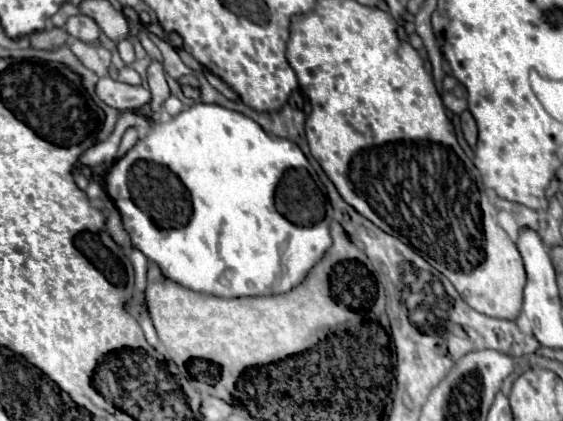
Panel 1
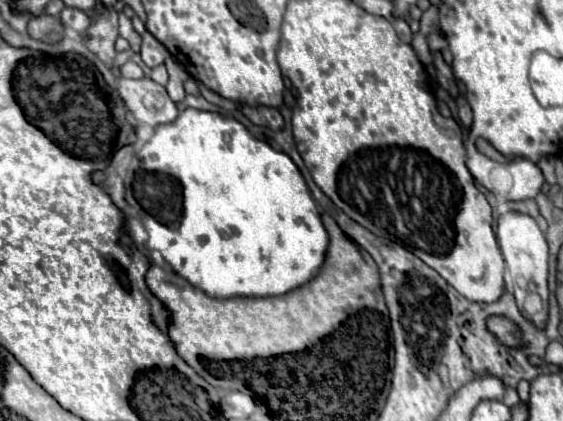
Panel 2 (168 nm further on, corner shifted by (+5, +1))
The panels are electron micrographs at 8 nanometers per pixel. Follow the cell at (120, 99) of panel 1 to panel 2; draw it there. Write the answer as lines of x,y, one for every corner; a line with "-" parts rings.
121,78
117,84
117,92
123,98
125,106
141,124
159,126
173,122
179,114
175,102
169,98
167,90
153,82
151,78
127,80

